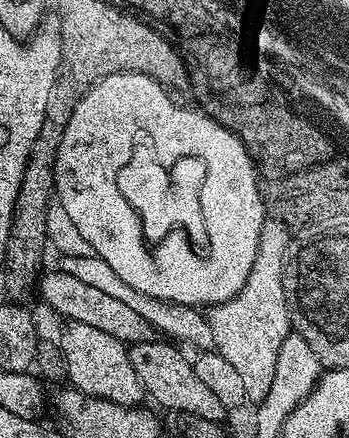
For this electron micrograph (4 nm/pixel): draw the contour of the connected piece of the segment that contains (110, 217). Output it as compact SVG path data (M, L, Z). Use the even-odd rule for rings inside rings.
M119 72L117 74L110 74L107 78L102 78L95 86L91 86L87 94L80 100L80 104L76 104L76 108L72 112L72 116L68 119L68 124L64 128L64 136L60 136L60 148L54 157L54 192L56 195L56 202L64 206L64 211L68 212L69 219L72 220L73 224L76 224L77 231L90 243L93 253L97 255L97 257L104 259L108 264L108 268L112 268L112 272L116 272L116 276L120 276L120 280L124 280L132 288L136 288L148 296L162 298L165 302L175 302L180 306L209 308L218 305L219 302L227 302L229 298L235 298L240 292L240 288L246 283L248 272L252 268L252 264L256 258L256 252L258 251L258 245L260 244L260 221L264 217L260 215L261 210L259 210L258 207L258 198L254 196L254 181L250 175L250 163L246 161L246 154L243 153L240 145L241 140L228 128L221 127L215 120L212 120L209 114L203 112L201 109L198 109L199 111L194 109L195 108L191 108L190 106L176 108L175 104L172 104L166 97L163 86L143 74ZM128 128L142 128L142 130L146 128L150 134L154 134L156 140L158 140L158 154L162 156L164 162L179 163L198 158L200 160L200 165L202 165L201 181L198 183L197 193L199 221L201 223L199 232L197 235L194 235L193 230L190 230L189 226L171 227L171 232L168 232L160 243L160 245L162 245L162 260L158 261L156 261L153 253L151 253L147 243L144 241L142 221L138 219L138 214L131 206L128 206L128 204L124 202L122 194L118 192L116 170L120 170L120 166L118 166L118 154L116 154L118 148L114 146L114 140L118 140L118 144L120 144L120 140L126 140L126 144L128 144L128 142L130 142L130 138L128 138ZM172 258L178 258L178 278L174 278L174 266L170 263Z

